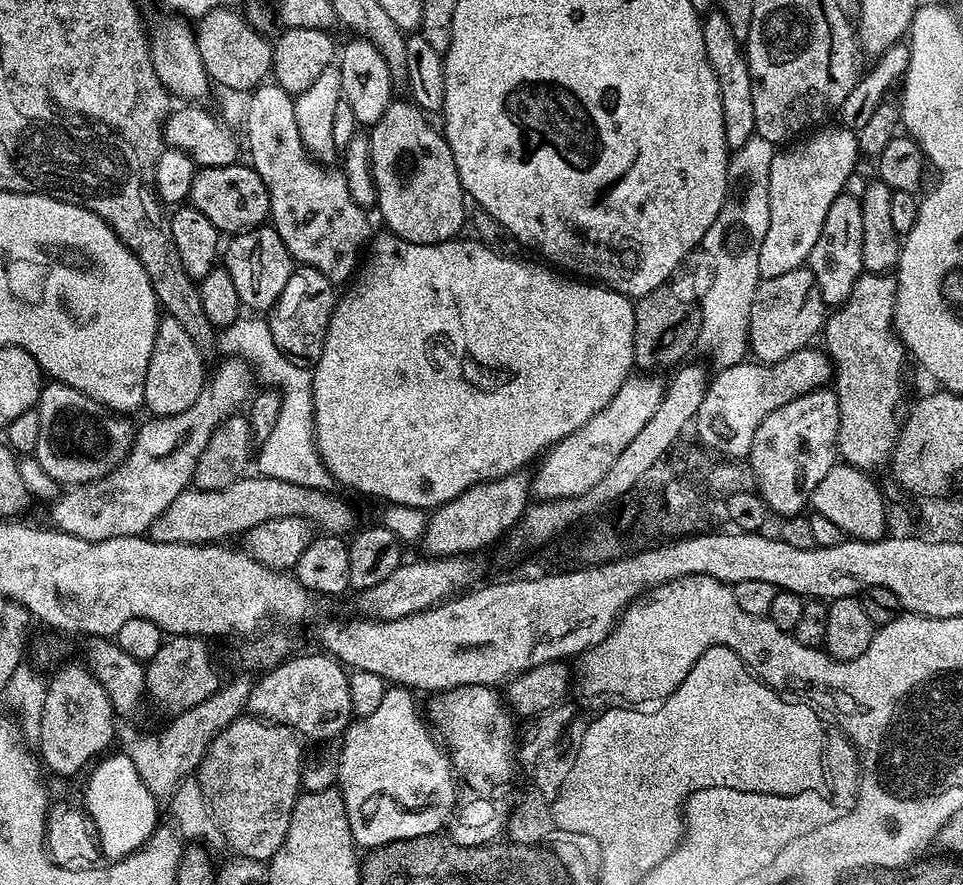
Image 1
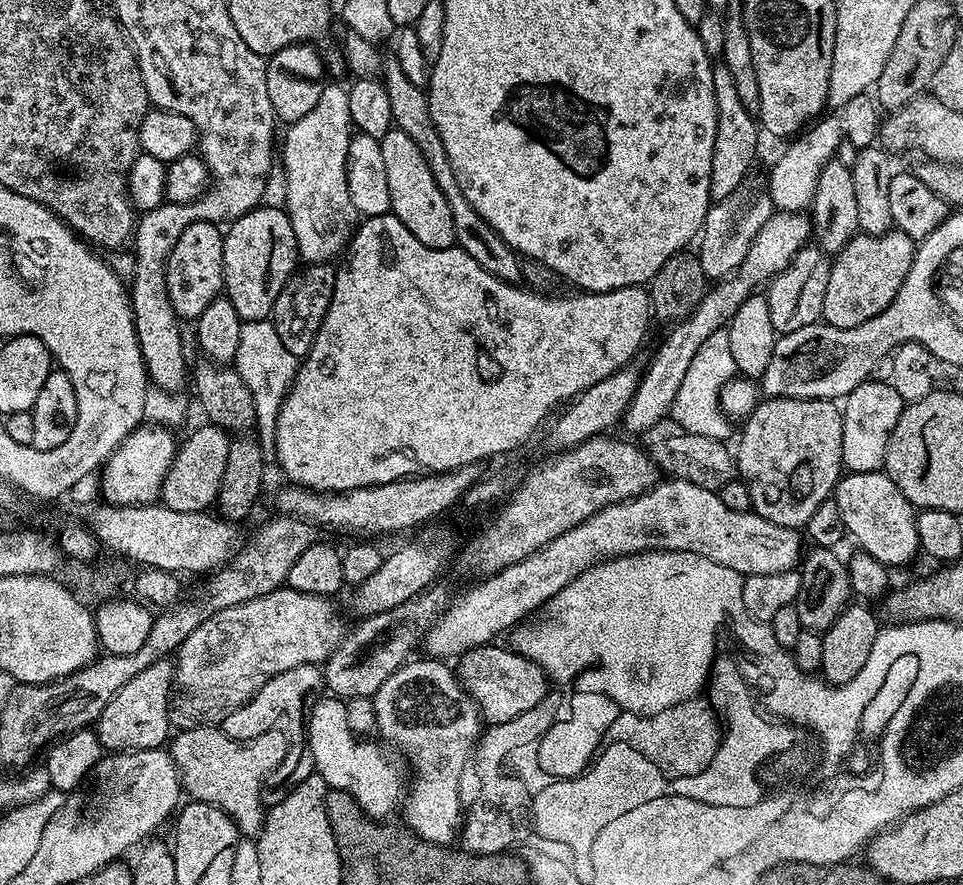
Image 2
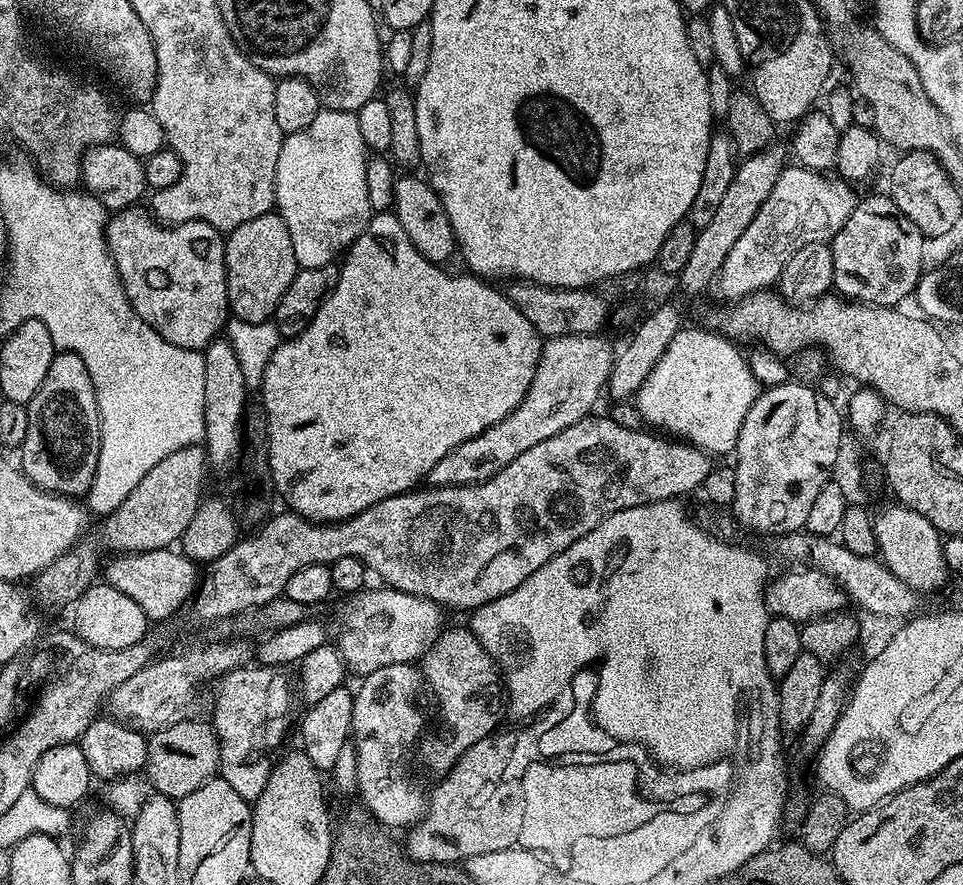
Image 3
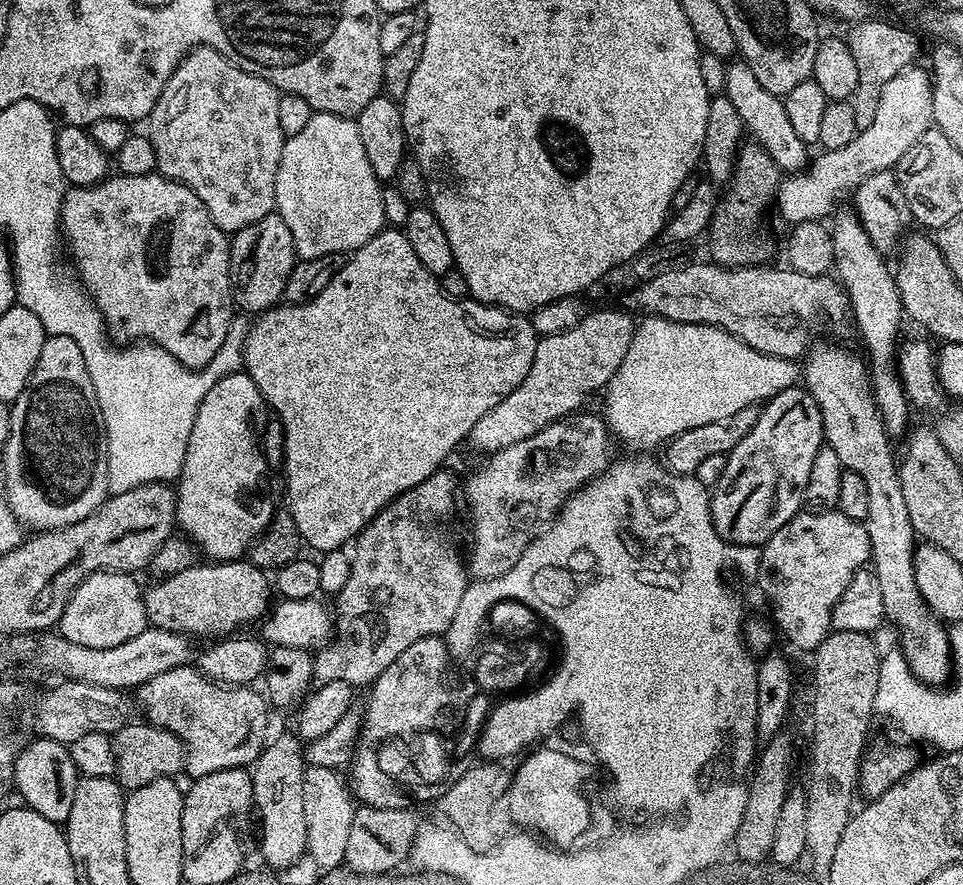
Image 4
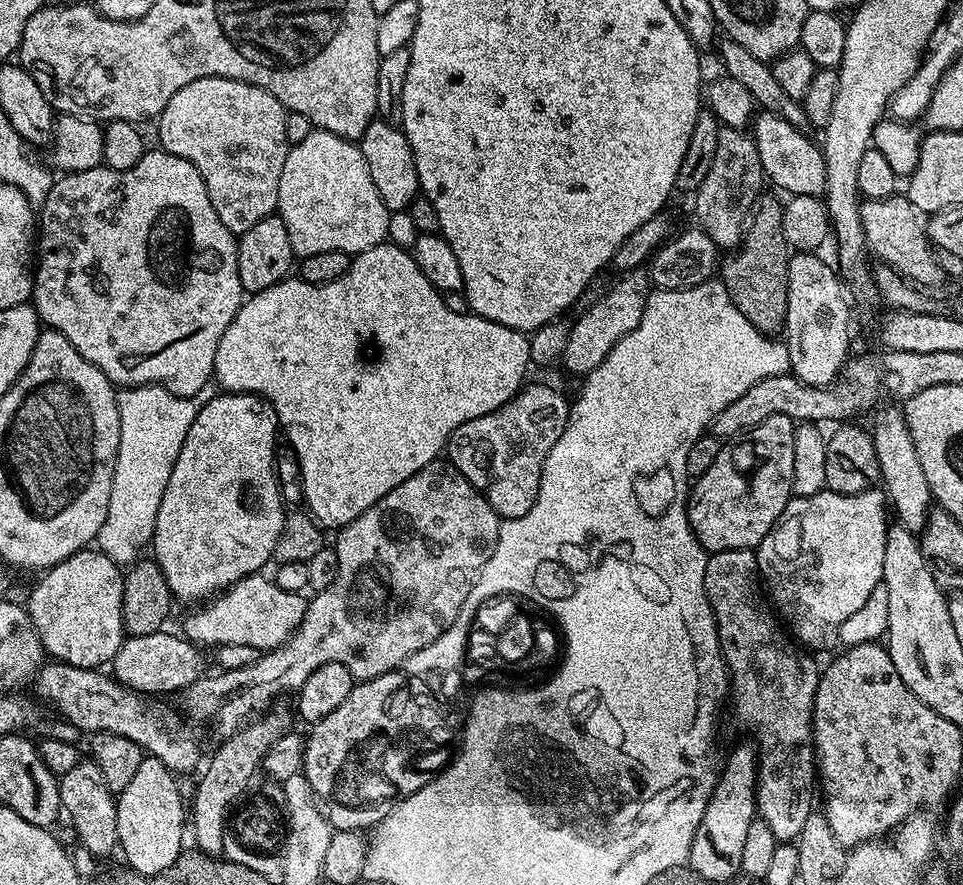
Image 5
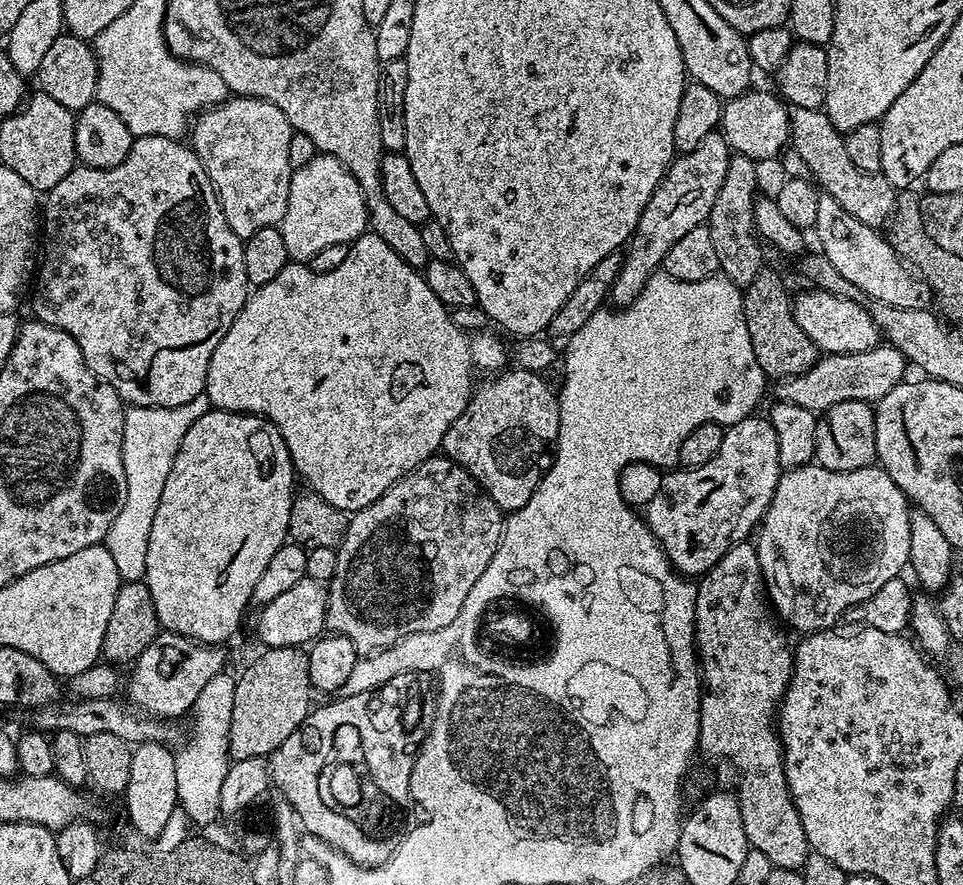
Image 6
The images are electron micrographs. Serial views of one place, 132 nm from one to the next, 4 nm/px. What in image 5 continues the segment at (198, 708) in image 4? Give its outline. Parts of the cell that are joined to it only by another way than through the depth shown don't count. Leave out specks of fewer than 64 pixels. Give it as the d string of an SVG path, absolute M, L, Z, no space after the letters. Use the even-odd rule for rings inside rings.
M48 662L36 673L35 684L35 695L41 701L44 699L46 703L53 704L74 727L87 734L109 732L130 738L130 742L143 748L147 755L158 758L158 762L174 774L197 771L201 763L200 748L184 733L179 718L170 709L155 704L152 701L155 699L124 687L107 671Z

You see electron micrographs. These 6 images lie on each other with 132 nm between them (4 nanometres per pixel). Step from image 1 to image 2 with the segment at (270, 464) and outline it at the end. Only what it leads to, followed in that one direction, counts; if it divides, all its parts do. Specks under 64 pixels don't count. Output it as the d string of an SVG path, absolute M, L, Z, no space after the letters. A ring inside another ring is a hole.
M267 320L245 321L240 328L240 353L236 356L234 367L240 377L251 390L251 397L256 403L256 415L264 422L264 436L259 437L260 448L265 457L272 458L276 454L276 423L285 394L292 386L299 368L299 357L294 356L278 337L277 328Z

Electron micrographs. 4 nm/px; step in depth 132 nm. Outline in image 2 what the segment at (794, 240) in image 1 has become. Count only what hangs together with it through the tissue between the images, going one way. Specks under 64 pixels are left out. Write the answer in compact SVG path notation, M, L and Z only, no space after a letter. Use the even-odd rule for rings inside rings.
M834 114L828 115L821 117L797 135L775 162L770 172L768 188L766 188L775 209L799 212L805 211L811 205L814 190L817 189L818 176L835 157L836 150L844 139L840 118Z

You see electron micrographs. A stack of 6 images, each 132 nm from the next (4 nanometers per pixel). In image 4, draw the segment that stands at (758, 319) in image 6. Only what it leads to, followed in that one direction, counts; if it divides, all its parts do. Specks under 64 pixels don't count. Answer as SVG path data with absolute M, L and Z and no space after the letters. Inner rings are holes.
M741 143L740 151L736 153L732 179L717 199L712 224L706 233L708 252L712 255L709 256L711 263L719 264L722 268L750 268L764 266L771 261L768 259L772 256L772 240L764 233L764 224L760 219L768 207L773 207L775 198L780 193L782 173L763 144L748 143Z

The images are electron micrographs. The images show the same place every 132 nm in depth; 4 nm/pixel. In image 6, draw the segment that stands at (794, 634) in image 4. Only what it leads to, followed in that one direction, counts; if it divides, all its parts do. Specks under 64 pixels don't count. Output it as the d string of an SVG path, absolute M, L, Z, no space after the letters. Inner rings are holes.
M811 462L798 468L789 468L783 473L774 490L774 498L766 510L763 520L758 525L758 535L755 537L756 553L758 562L764 571L764 582L768 590L768 599L779 619L783 621L789 629L797 628L800 634L811 634L822 632L833 627L832 624L840 615L847 613L855 604L861 604L870 594L881 587L886 586L886 582L897 579L900 572L909 567L910 558L910 501L904 492L896 485L894 478L886 474L886 470L879 466L863 468L862 470L850 470L849 472L835 472L826 470L821 464Z

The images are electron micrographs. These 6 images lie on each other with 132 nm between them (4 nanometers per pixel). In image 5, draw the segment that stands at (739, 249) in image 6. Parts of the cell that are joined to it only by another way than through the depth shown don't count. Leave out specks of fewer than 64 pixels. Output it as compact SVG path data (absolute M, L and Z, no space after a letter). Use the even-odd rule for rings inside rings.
M721 127L718 134L718 146L714 149L714 162L710 162L710 171L706 173L706 179L694 193L695 223L703 232L710 234L717 249L739 248L744 238L746 225L761 199L760 191L763 190L764 184L766 185L766 177L762 170L762 162L758 158L758 146L755 139L743 128Z

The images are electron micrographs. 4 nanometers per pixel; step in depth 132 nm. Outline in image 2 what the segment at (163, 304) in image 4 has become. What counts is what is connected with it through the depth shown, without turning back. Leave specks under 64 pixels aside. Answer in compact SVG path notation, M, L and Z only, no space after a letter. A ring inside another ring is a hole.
M198 222L191 224L184 231L182 238L178 238L178 246L174 246L174 250L168 256L164 269L166 290L181 321L195 321L196 317L210 306L210 302L214 302L217 296L221 295L224 287L223 245L224 237L217 225Z

